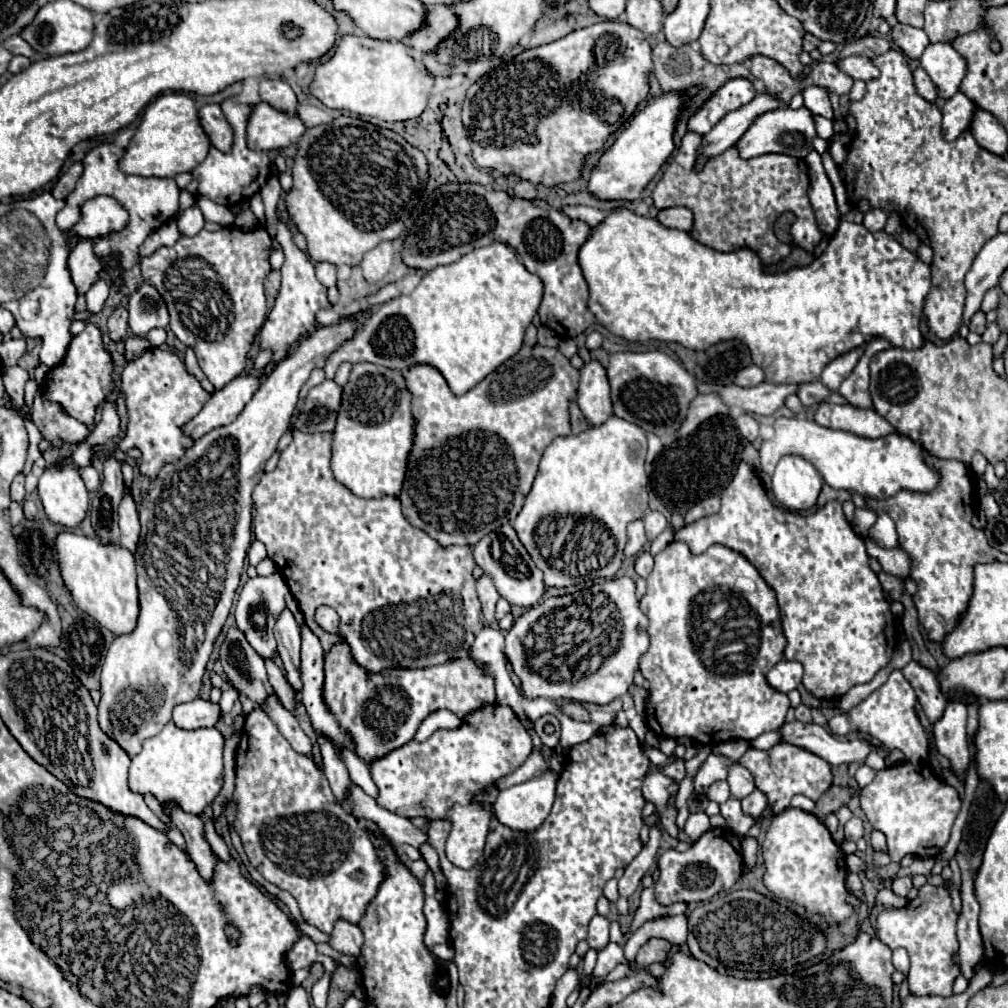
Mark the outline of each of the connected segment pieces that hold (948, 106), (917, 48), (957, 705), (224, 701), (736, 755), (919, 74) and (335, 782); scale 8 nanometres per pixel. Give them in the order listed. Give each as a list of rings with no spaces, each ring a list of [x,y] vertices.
[[[957,92],[953,98],[945,100],[945,104],[941,108],[943,138],[947,142],[953,142],[961,132],[965,132],[969,128],[973,112],[975,112],[975,104],[961,92]]]
[[[901,22],[891,28],[891,38],[907,58],[919,58],[929,44],[929,38],[921,28],[913,28]]]
[[[949,702],[943,718],[933,726],[935,744],[939,754],[949,758],[951,770],[963,776],[969,766],[969,746],[967,746],[967,708],[961,702]]]
[[[231,684],[231,688],[229,688],[229,690],[225,690],[225,692],[223,692],[223,696],[221,696],[221,702],[219,702],[219,704],[221,704],[221,710],[225,710],[225,714],[227,714],[227,712],[231,712],[231,708],[233,708],[233,704],[235,704],[235,700],[237,700],[237,694],[239,694],[239,692],[235,690],[235,686],[233,686],[233,684]]]
[[[729,740],[729,742],[719,742],[717,746],[713,746],[711,750],[719,756],[725,756],[729,758],[731,762],[737,762],[747,749],[749,748],[749,742],[746,740]]]
[[[921,68],[913,70],[913,84],[915,84],[917,94],[923,96],[925,100],[933,102],[937,98],[937,90],[935,90],[933,82],[929,82],[929,76],[925,74],[925,70],[921,70]]]
[[[319,736],[319,744],[321,744],[321,754],[323,754],[323,764],[325,764],[325,776],[327,776],[329,784],[331,784],[331,790],[333,790],[337,802],[343,804],[347,786],[351,782],[349,772],[347,772],[345,764],[341,762],[337,748],[329,740]]]

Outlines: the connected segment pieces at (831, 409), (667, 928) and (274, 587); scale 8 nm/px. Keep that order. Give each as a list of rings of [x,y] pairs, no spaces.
[[[821,404],[813,420],[825,428],[845,430],[863,438],[883,438],[897,430],[873,408],[857,408],[853,404]]]
[[[669,916],[663,920],[649,920],[645,922],[625,944],[623,954],[625,960],[633,960],[637,950],[643,942],[647,942],[651,936],[665,938],[675,946],[681,946],[687,942],[687,918],[685,916]]]
[[[273,572],[267,578],[261,578],[261,576],[249,578],[245,582],[245,586],[241,588],[241,594],[239,594],[239,600],[237,600],[237,606],[235,606],[237,628],[245,634],[247,642],[263,658],[271,658],[273,652],[275,652],[275,648],[277,648],[277,642],[273,638],[273,626],[275,626],[277,614],[285,608],[285,594],[287,592],[289,592],[289,586],[287,586],[287,582],[283,580],[283,576],[279,572]]]

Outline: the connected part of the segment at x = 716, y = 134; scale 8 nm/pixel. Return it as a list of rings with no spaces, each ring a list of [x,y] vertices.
[[[761,92],[753,98],[753,102],[749,102],[741,110],[733,110],[725,118],[721,118],[721,122],[717,122],[717,126],[713,126],[711,132],[701,136],[701,148],[699,148],[699,158],[695,160],[695,172],[701,172],[707,160],[731,148],[737,142],[737,138],[741,138],[741,134],[749,128],[749,122],[757,118],[757,114],[763,114],[765,110],[775,110],[779,106],[781,102],[777,102],[777,98],[769,98],[769,94]]]

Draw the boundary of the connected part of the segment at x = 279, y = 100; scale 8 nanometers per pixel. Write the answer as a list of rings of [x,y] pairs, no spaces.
[[[281,78],[261,80],[259,82],[259,96],[263,102],[271,104],[275,110],[281,110],[289,116],[297,114],[297,96],[291,90],[291,86]]]

